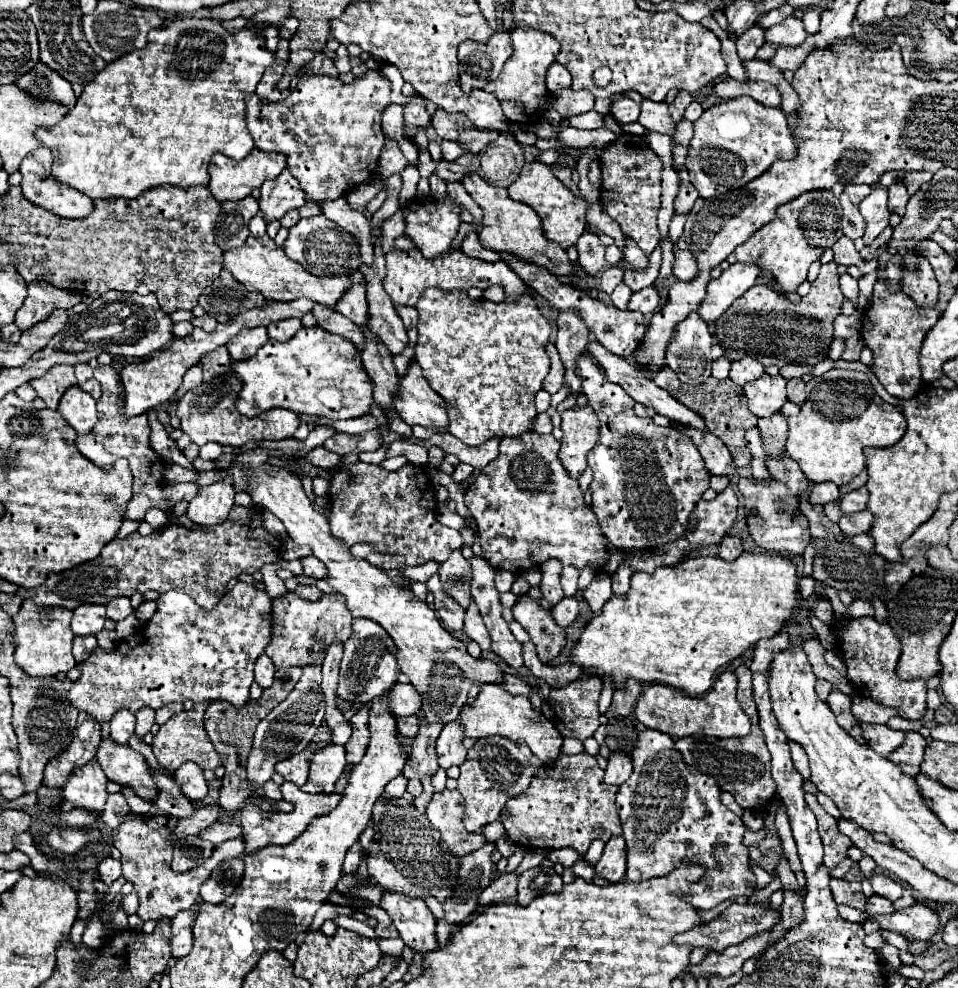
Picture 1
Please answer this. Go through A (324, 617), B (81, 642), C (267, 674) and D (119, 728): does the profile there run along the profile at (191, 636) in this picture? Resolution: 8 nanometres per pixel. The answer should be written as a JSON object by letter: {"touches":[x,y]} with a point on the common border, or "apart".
{"A":{"touches":[270,637]},"B":{"touches":[88,657]},"C":{"touches":[254,667]},"D":{"touches":[118,711]}}

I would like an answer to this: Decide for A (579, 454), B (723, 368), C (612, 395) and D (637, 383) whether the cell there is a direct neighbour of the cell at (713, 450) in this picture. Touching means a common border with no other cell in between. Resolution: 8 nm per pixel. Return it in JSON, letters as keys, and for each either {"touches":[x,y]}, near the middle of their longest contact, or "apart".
{"A":"apart","B":"apart","C":{"touches":[699,452]},"D":{"touches":[696,427]}}

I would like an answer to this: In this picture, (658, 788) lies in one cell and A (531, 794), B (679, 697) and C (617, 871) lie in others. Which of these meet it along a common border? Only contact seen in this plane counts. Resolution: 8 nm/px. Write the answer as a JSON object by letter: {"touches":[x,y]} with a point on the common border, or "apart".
{"A":{"touches":[617,811]},"B":{"touches":[659,731]},"C":{"touches":[626,856]}}

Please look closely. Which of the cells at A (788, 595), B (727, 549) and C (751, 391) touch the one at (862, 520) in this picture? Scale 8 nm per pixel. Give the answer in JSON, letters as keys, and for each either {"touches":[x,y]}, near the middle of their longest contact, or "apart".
{"A":"apart","B":"apart","C":"apart"}

